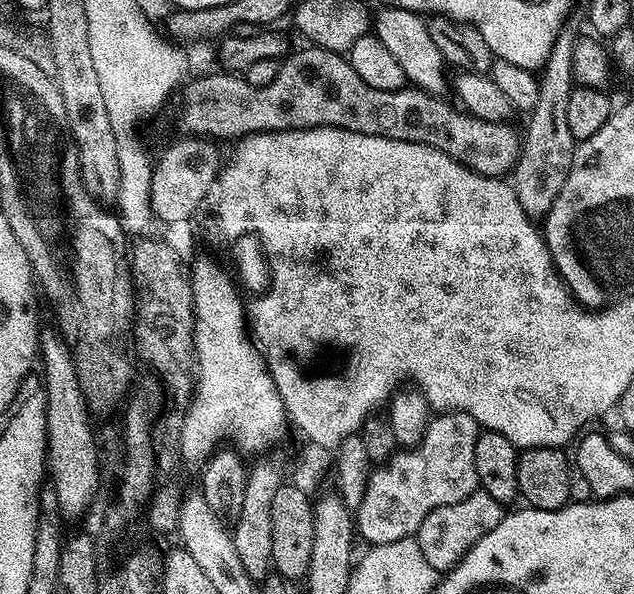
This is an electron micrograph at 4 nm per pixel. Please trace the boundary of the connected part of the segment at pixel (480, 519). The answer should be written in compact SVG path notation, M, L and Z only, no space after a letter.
M481 489L474 490L465 500L457 500L457 504L445 504L441 508L433 508L415 531L413 537L415 543L421 548L421 556L437 572L446 572L456 566L468 552L474 548L481 539L497 524L501 524L505 513L504 503L493 500Z

